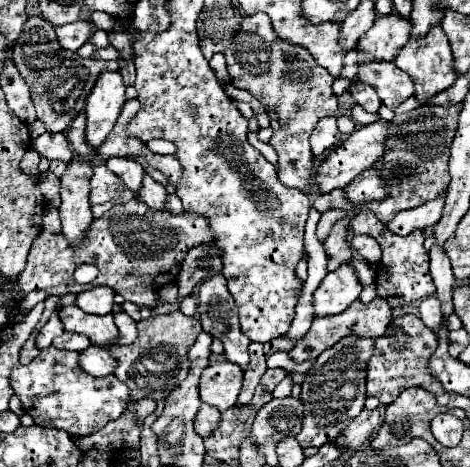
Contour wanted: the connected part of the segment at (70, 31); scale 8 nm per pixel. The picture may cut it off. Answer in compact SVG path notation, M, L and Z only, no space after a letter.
M78 19L76 23L56 27L56 39L62 49L78 51L90 39L90 23Z

